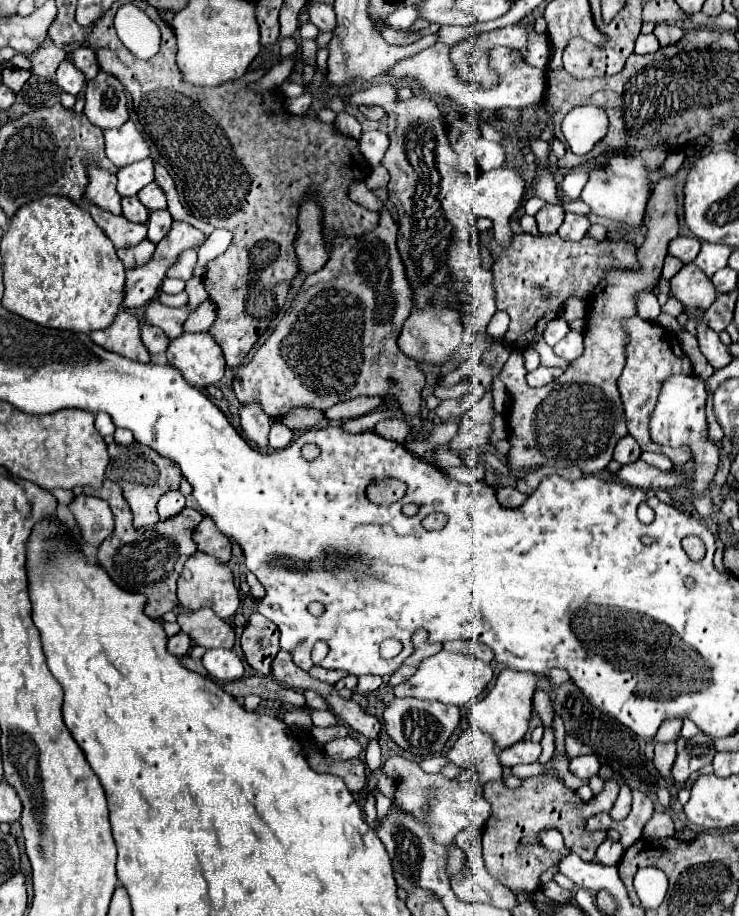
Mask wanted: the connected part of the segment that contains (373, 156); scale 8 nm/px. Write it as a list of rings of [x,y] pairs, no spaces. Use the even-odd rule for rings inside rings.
[[[375,129],[375,131],[363,131],[363,135],[359,139],[359,149],[361,149],[361,153],[365,155],[365,159],[373,167],[381,163],[387,147],[389,147],[389,137],[383,131],[379,131],[379,129]]]

